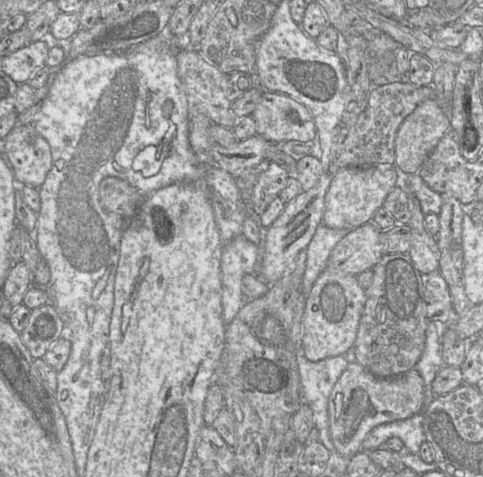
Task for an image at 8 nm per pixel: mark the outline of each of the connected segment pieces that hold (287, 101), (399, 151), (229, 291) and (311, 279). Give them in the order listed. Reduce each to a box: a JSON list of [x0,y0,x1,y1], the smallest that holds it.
[[250,90,317,143],[395,100,451,176],[220,234,258,325],[301,224,351,298]]

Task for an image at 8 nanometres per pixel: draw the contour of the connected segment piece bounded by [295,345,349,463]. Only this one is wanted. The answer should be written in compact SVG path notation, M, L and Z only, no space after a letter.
M303 345L295 346L295 355L300 374L303 402L312 409L314 425L319 432L319 441L329 450L333 460L347 461L335 451L329 430L328 404L330 394L349 365L345 355L328 357L316 362L307 359Z

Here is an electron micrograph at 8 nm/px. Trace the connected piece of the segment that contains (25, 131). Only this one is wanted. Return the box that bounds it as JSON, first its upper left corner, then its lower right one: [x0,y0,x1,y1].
[4,125,52,188]

